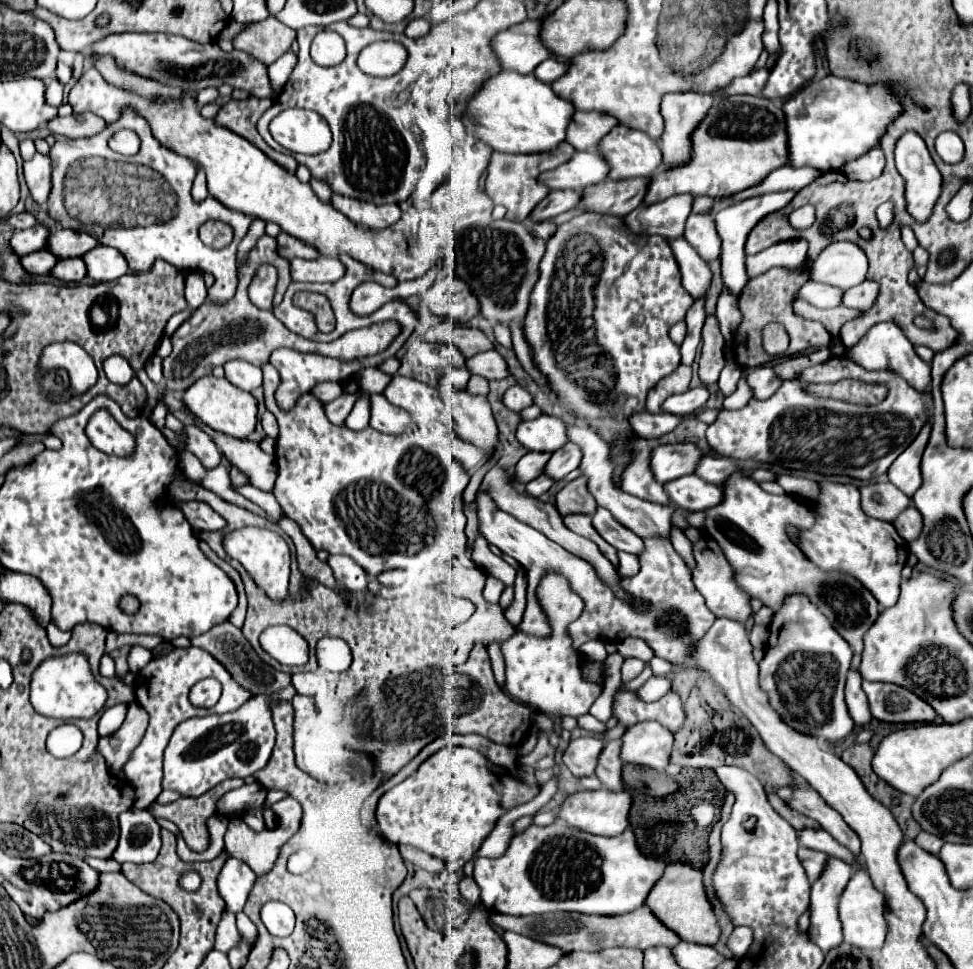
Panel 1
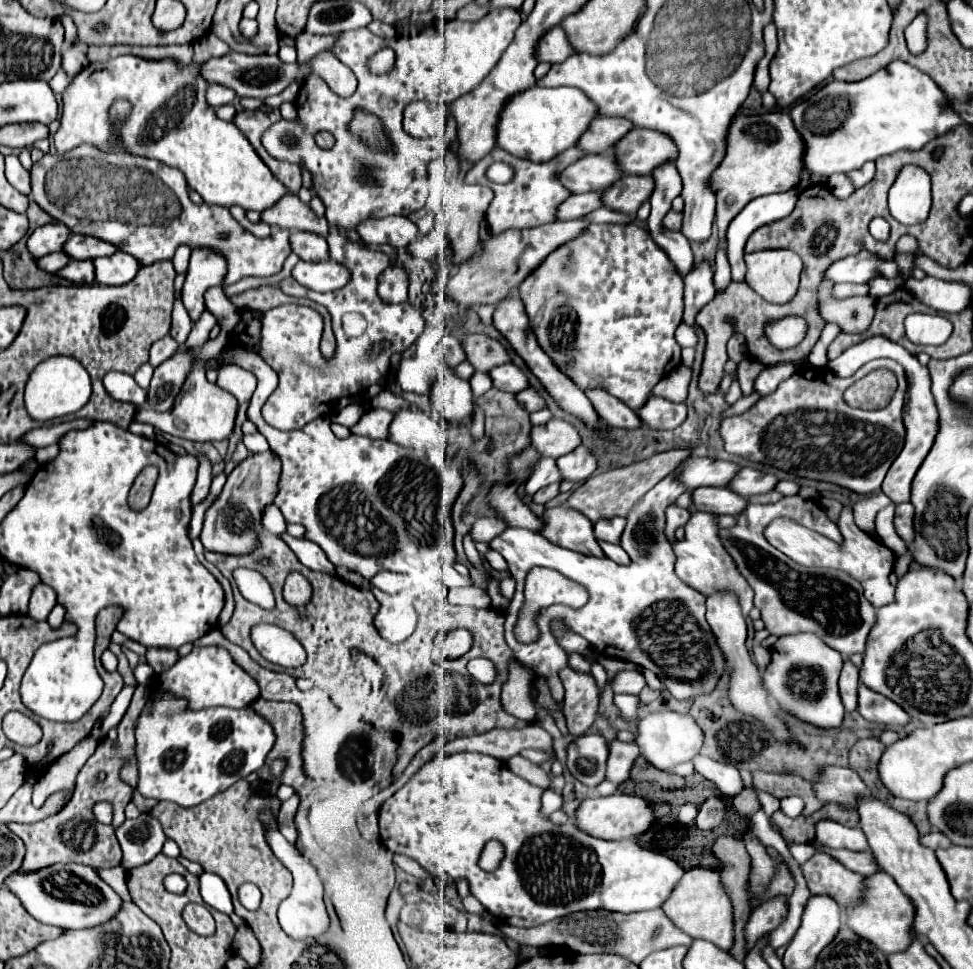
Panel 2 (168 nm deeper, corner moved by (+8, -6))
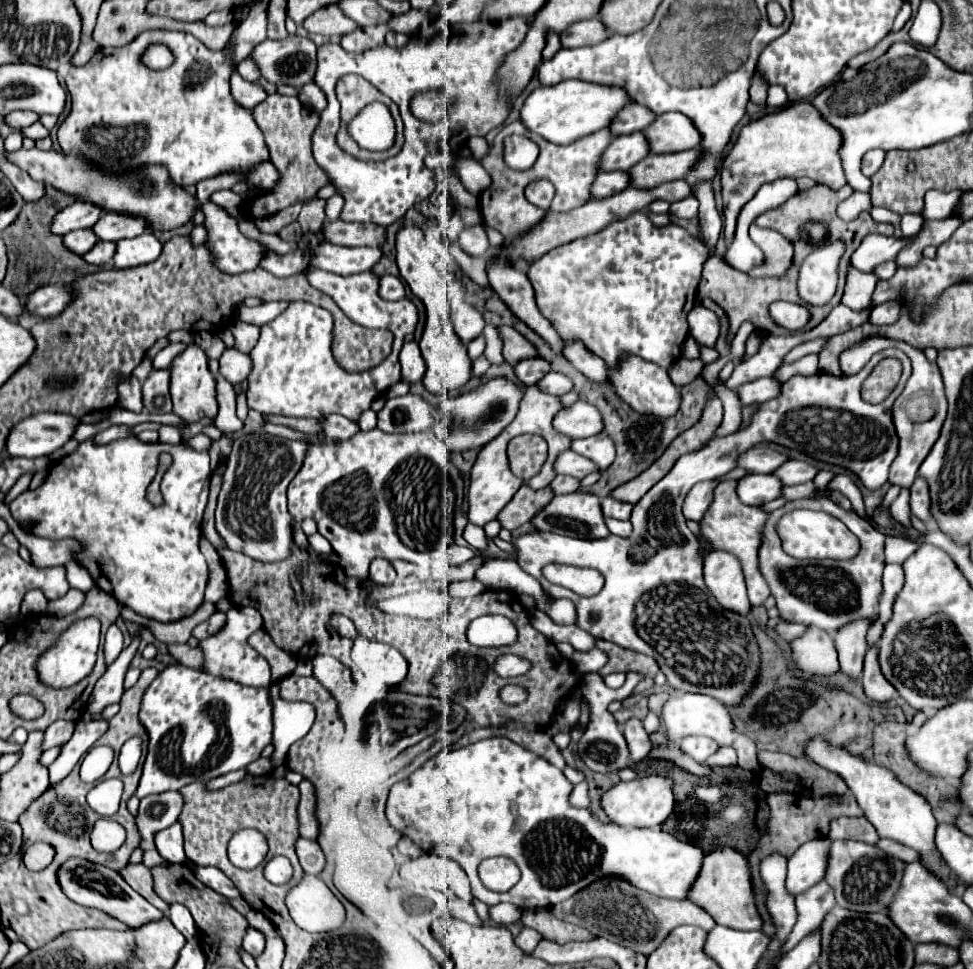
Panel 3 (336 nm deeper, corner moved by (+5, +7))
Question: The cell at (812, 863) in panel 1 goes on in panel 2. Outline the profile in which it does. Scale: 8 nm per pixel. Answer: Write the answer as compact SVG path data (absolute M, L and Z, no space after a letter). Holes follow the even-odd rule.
M815 853L801 865L801 871L809 891L815 895L829 895L841 907L847 907L859 899L863 875L845 869L839 861L825 853Z

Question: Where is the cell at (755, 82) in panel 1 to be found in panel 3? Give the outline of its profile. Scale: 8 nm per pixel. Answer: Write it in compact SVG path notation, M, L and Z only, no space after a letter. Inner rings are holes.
M770 86L768 88L768 106L772 108L784 108L788 104L788 94L782 86Z

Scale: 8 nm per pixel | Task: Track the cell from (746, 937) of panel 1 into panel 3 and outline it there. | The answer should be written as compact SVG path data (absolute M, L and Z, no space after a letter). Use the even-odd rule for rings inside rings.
M830 838L810 840L788 858L786 886L792 894L802 894L810 886L824 880L826 858L830 852Z

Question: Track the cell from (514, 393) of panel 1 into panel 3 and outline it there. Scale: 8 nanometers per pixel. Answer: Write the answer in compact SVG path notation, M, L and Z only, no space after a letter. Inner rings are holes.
M548 372L540 382L538 382L538 388L548 392L548 394L554 394L554 396L562 396L566 392L570 392L574 388L572 380L560 372Z

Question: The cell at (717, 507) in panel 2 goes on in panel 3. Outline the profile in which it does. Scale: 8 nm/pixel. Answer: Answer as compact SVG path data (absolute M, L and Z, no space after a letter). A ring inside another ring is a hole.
M750 474L738 482L738 498L750 506L762 506L782 496L784 484L774 474Z

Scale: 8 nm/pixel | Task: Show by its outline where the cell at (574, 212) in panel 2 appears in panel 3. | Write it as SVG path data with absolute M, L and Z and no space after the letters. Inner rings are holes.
M602 172L592 184L594 198L606 198L612 194L618 194L630 186L630 174L628 172Z

